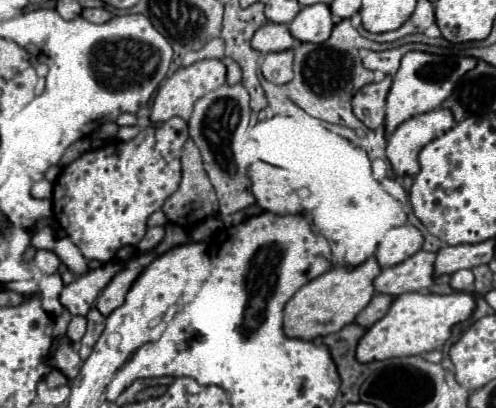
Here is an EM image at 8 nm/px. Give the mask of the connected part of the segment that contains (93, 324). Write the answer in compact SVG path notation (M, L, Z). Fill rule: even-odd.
M92 308L92 310L88 312L86 320L88 320L88 330L86 330L84 338L82 338L82 348L80 348L80 358L82 358L82 360L86 360L88 354L92 352L98 336L104 332L104 322L106 322L106 318L104 318L96 308Z

